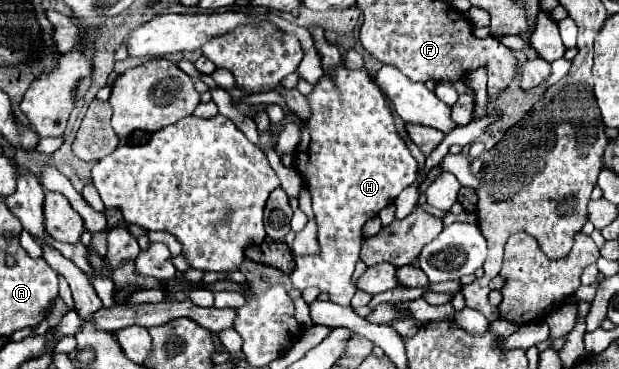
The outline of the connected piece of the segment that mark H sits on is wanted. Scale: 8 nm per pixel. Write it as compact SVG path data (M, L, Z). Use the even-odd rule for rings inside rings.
M339 67L331 73L325 73L307 99L311 101L313 115L307 121L295 117L301 129L301 141L295 149L295 163L313 197L321 253L311 257L295 257L295 271L291 273L291 281L299 291L307 287L319 287L331 295L333 303L349 307L349 301L357 291L351 283L351 275L355 271L355 263L359 261L359 249L363 241L361 229L367 219L375 217L383 207L391 205L405 187L415 183L419 165L393 125L385 95L377 89L375 83L371 83L371 77L365 71L347 71Z

